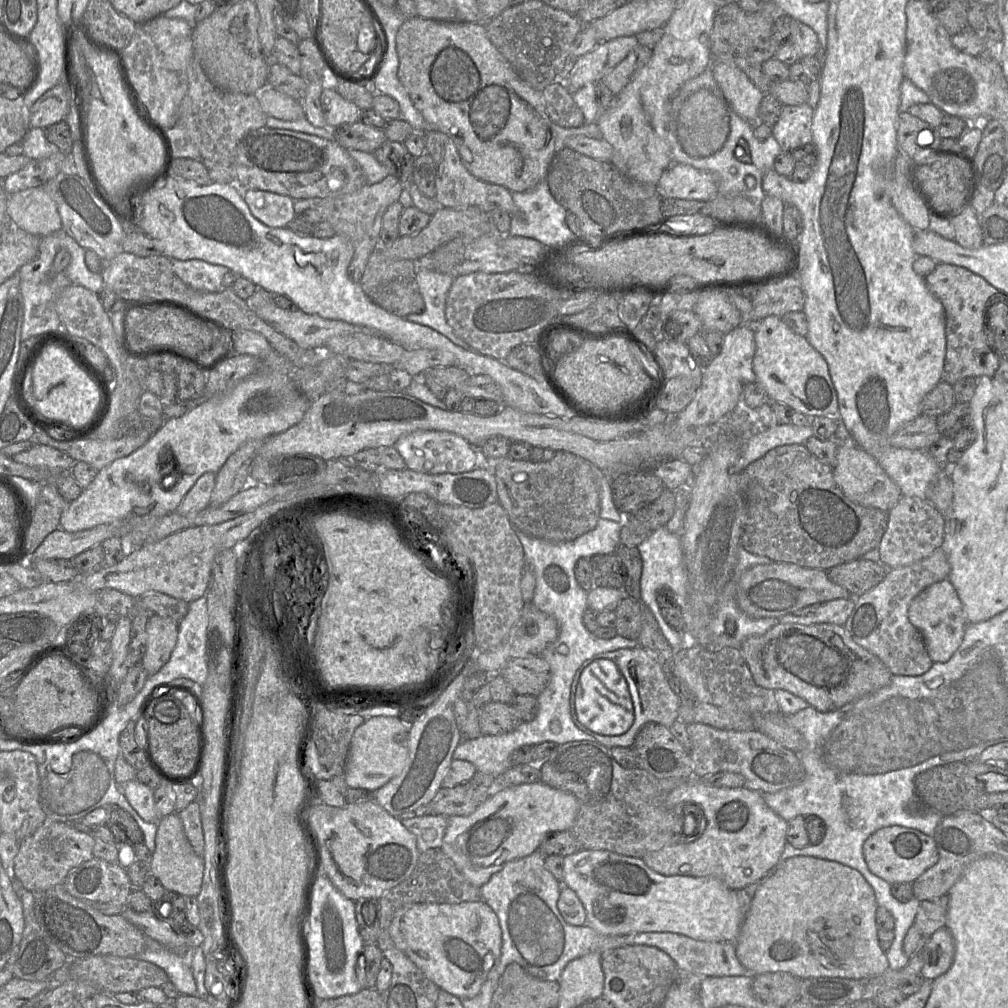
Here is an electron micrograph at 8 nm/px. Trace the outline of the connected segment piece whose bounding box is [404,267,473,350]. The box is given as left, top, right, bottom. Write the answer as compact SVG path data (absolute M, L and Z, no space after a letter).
M418 267L416 280L424 301L424 310L419 314L409 314L404 318L436 330L466 350L473 350L453 333L445 317L446 298L454 277L431 268Z

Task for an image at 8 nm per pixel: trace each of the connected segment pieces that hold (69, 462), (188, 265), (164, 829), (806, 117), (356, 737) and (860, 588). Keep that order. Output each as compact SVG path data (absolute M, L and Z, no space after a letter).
M40 443L11 458L17 463L50 471L70 471L75 462L67 453Z
M170 259L174 273L188 286L195 290L210 293L222 290L223 276L230 272L225 266L210 264L203 260Z
M172 813L159 819L156 847L152 854L151 875L161 882L166 891L197 897L203 881L204 859L203 856L197 855L193 850L178 813Z
M807 102L800 105L783 105L781 115L772 127L772 135L783 152L813 142L812 123L815 109Z
M372 717L354 731L344 779L349 788L363 788L375 792L402 772L407 757L408 725L399 717Z
M856 559L837 565L827 571L835 584L857 598L876 587L886 576L886 568L880 562Z

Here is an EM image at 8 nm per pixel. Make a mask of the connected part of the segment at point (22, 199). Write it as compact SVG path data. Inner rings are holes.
M43 186L8 195L7 215L17 228L44 237L62 230L56 203Z

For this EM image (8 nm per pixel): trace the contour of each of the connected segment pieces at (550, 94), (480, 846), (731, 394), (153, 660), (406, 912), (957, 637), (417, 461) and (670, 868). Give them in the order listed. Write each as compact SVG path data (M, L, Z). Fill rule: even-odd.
M558 81L549 84L542 95L552 123L564 128L576 128L584 124L583 112L563 84Z
M541 781L495 788L472 814L448 817L441 848L473 885L482 887L506 863L538 850L551 834L571 830L579 808L572 793Z
M743 323L724 334L720 353L713 356L703 369L701 382L693 399L675 415L676 424L679 427L712 424L732 412L737 405L741 405L745 385L756 381L756 375L752 369L755 351L754 329L751 325Z
M150 615L146 624L146 646L140 665L148 676L169 660L178 638L178 623L160 615Z
M484 901L462 902L459 904L416 903L397 911L389 928L395 946L435 983L460 999L475 997L489 971L501 954L502 931L499 919L493 909Z
M948 579L930 585L916 596L909 605L908 619L923 636L933 663L946 662L952 657L962 643L967 626L963 605Z
M420 430L406 434L394 444L406 463L416 472L428 474L463 473L478 466L478 450L463 437L448 431Z
M696 777L686 779L681 785L666 795L664 807L667 810L671 810L681 803L690 803L698 807L706 820L706 827L702 835L690 843L665 845L660 850L646 853L641 859L649 868L663 876L711 876L717 878L730 889L743 889L759 881L779 863L786 843L786 832L788 829L788 822L768 807L762 794L746 787L710 786Z

